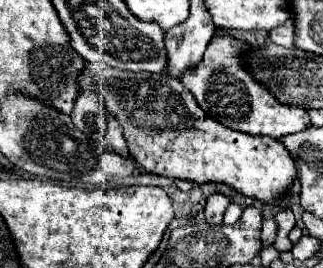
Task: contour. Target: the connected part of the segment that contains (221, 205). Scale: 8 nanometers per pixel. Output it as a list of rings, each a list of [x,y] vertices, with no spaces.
[[[221,193],[209,195],[207,205],[205,205],[205,209],[203,209],[207,223],[211,223],[211,225],[221,225],[221,223],[223,223],[223,213],[225,213],[227,207],[229,207],[229,199],[227,199],[225,195],[221,195]]]

